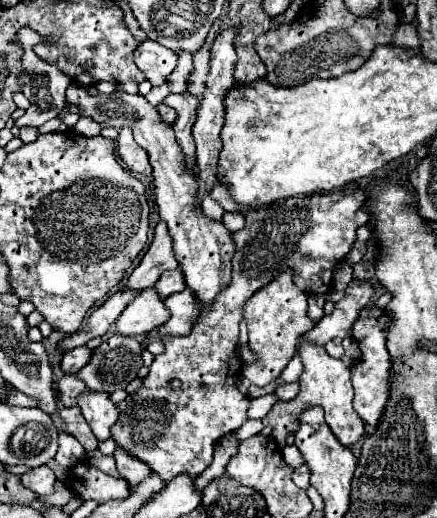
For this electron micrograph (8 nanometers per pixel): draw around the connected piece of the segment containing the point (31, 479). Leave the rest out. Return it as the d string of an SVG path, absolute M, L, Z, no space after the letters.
M42 465L42 467L36 467L28 473L24 473L22 477L22 485L30 491L34 491L36 495L44 497L44 495L52 495L54 493L54 483L56 483L56 477L52 473L50 467Z

